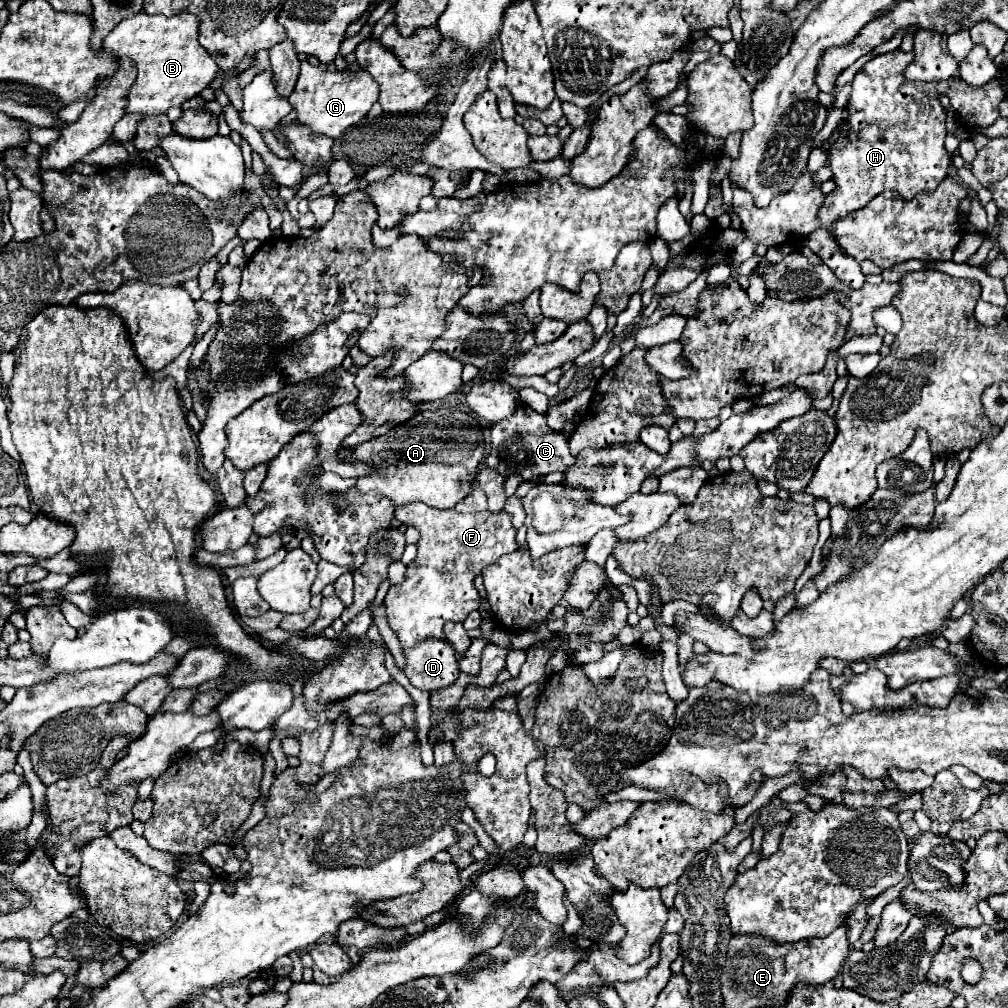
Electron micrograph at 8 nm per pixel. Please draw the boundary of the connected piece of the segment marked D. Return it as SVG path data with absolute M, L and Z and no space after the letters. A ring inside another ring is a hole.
M424 640L406 652L406 676L420 690L442 690L456 682L460 670L456 650L446 640Z

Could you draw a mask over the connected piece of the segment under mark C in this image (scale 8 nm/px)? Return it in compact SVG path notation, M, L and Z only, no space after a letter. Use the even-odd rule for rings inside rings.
M520 404L508 422L510 424L506 428L502 424L494 424L490 428L492 444L488 454L480 460L480 464L486 464L488 468L496 470L504 478L520 474L524 480L532 480L534 476L544 476L550 472L564 472L564 468L572 466L574 456L568 450L568 438L562 432L552 430L544 414L538 414L526 404ZM516 446L522 446L522 448L516 448Z

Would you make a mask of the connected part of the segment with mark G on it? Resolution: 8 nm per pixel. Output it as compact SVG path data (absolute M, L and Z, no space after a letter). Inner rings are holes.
M302 62L300 76L288 102L296 110L296 120L312 130L314 136L338 138L346 128L354 126L378 100L378 84L368 72L328 72L310 62Z

